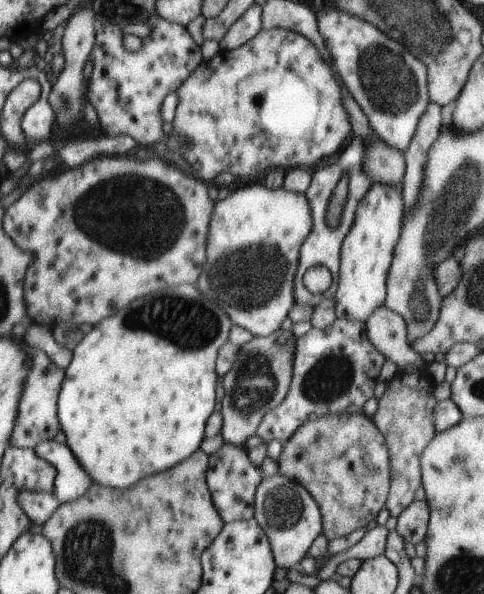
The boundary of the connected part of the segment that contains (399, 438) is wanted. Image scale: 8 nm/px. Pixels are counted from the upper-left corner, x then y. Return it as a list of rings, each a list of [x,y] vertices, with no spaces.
[[[398,369],[394,377],[387,381],[385,392],[372,417],[388,445],[390,492],[385,506],[393,517],[398,518],[409,507],[415,491],[422,484],[420,455],[436,433],[432,420],[437,403],[433,393],[435,387],[435,380],[425,370],[410,372]]]

